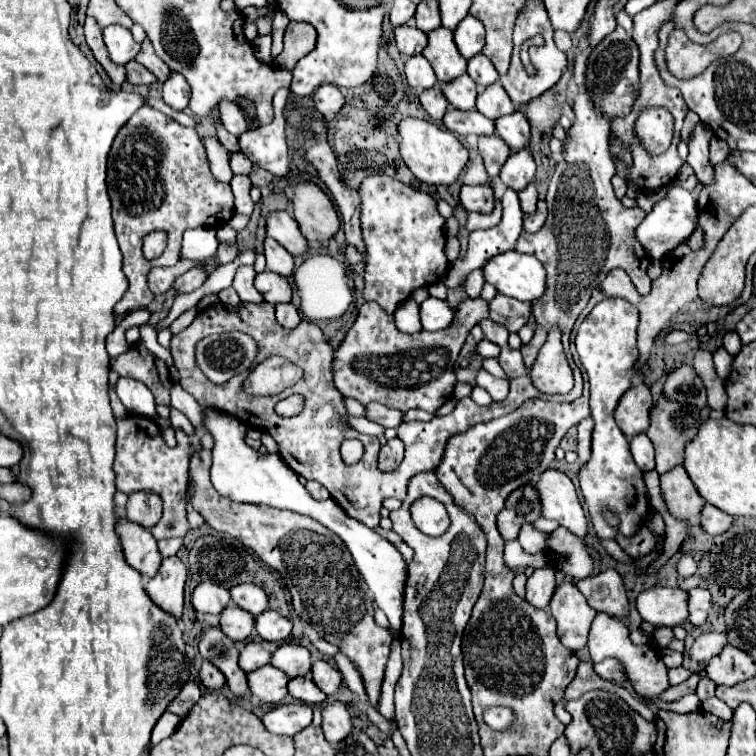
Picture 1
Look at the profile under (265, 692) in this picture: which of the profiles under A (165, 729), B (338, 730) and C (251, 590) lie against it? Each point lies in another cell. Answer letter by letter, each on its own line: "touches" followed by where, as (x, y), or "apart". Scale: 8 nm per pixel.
A: apart
B: apart
C: apart

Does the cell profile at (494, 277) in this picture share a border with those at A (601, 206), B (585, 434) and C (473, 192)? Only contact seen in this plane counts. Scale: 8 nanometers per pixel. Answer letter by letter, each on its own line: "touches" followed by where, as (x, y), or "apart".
A: touches (543, 267)
B: apart
C: apart

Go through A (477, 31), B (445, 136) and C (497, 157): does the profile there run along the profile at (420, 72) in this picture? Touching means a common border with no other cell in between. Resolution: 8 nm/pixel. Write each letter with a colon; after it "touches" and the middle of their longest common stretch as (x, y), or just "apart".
A: apart
B: apart
C: apart

